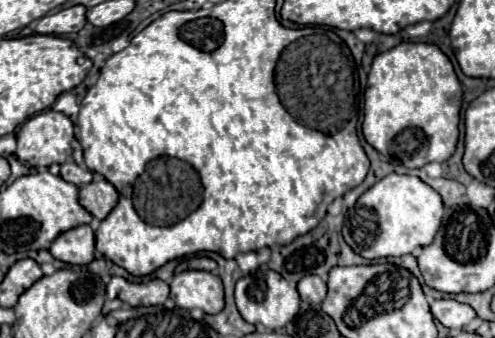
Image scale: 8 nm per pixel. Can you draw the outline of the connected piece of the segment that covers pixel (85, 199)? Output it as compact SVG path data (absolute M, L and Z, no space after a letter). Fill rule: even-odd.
M96 178L88 186L80 188L80 206L86 208L98 220L104 220L116 206L116 202L118 202L118 192L104 178Z

